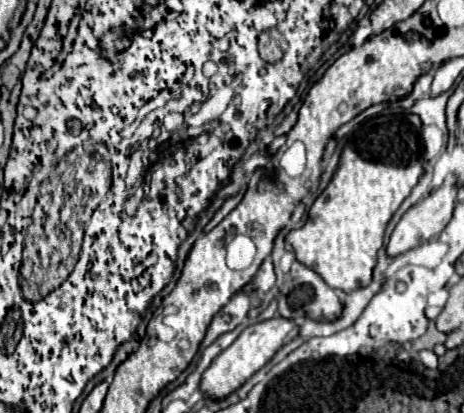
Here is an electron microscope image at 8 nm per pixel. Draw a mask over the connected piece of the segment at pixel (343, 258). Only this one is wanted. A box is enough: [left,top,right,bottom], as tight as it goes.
[285,113,423,293]

